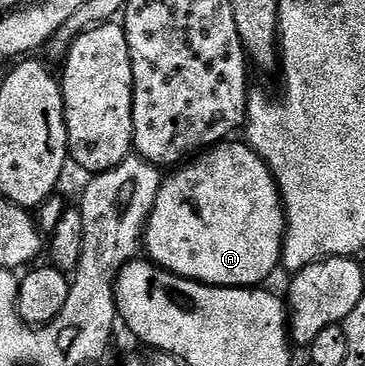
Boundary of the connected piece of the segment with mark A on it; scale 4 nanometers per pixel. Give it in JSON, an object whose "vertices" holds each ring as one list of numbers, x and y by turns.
{"vertices":[[225,141,209,147,203,153,197,154,191,161,185,162,179,169,173,170,172,175,160,184,160,192,157,193,156,203,153,205,152,216,148,218,148,225,144,228,143,246,146,255,151,262,158,267,164,267,175,275,181,275,183,279,192,279,195,283,205,283,207,287,250,287,259,288,272,274,276,267,281,266,284,254,284,204,280,201,280,191,276,187,276,178,273,177,271,169,262,161,262,157,247,142,232,143,236,141]]}

